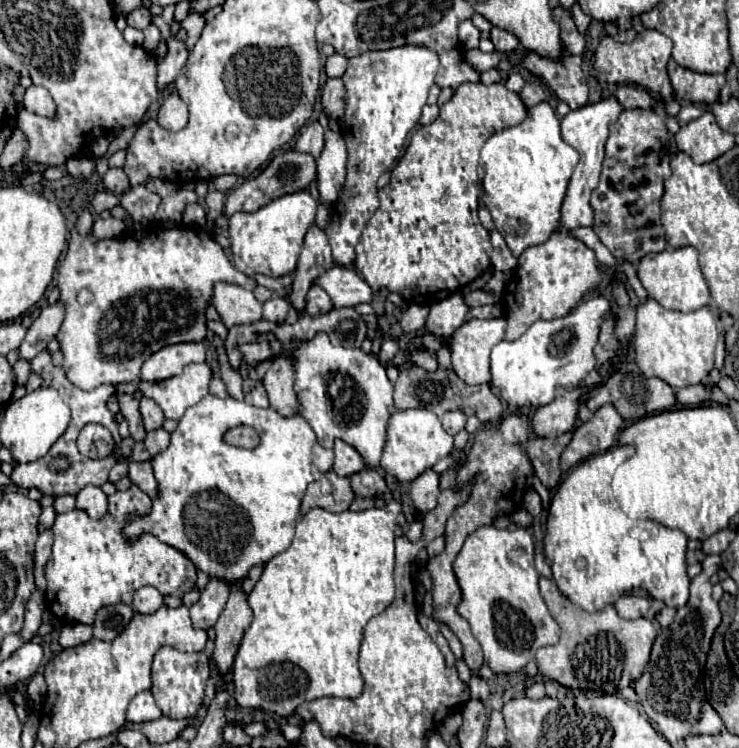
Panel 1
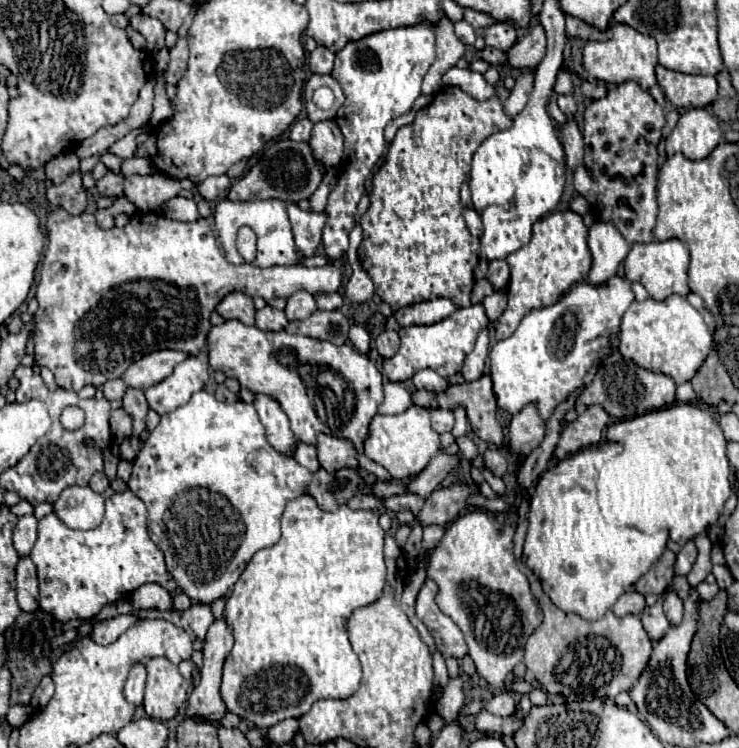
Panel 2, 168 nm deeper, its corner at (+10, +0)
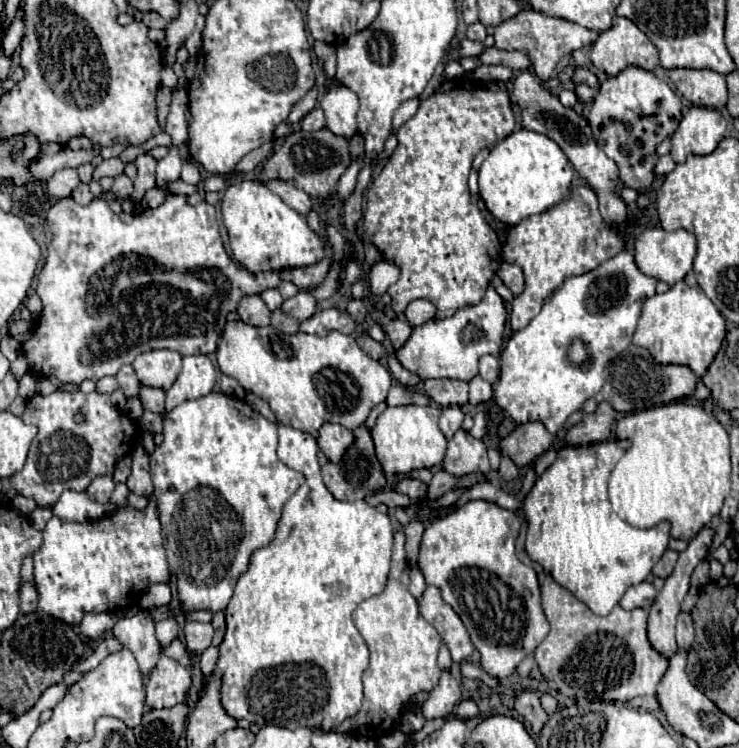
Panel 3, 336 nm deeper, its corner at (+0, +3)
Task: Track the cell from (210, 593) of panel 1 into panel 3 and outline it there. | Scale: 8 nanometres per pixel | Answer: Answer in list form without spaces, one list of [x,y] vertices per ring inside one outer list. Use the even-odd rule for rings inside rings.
[[[187,621],[183,627],[183,635],[185,635],[185,645],[191,653],[201,655],[213,639],[213,627],[211,623],[199,623],[199,621]]]

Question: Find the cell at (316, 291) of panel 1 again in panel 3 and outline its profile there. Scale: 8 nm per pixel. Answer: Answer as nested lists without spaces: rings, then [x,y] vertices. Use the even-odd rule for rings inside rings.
[[[299,291],[295,297],[285,299],[281,305],[281,311],[291,315],[297,321],[305,321],[305,319],[313,317],[315,309],[317,309],[317,301],[309,291]]]

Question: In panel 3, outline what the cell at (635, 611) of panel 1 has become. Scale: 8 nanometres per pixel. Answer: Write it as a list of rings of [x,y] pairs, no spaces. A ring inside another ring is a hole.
[[[643,581],[643,583],[635,585],[635,587],[629,587],[619,605],[621,605],[623,609],[627,609],[627,611],[637,609],[637,607],[649,609],[651,603],[655,601],[655,597],[657,597],[657,591],[653,589],[653,585],[651,585],[649,581]]]

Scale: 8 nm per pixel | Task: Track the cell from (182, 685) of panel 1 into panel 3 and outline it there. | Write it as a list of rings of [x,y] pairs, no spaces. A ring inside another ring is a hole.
[[[161,653],[155,671],[147,679],[147,705],[151,709],[163,709],[185,703],[191,685],[191,671]]]

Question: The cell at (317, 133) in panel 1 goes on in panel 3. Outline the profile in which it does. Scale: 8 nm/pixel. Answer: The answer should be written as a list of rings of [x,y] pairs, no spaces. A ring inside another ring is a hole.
[[[313,109],[309,111],[303,119],[301,119],[301,129],[303,131],[319,131],[325,127],[325,117],[323,117],[323,111],[321,109]]]

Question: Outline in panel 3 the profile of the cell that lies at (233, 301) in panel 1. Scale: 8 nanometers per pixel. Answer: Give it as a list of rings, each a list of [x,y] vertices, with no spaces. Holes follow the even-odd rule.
[[[245,295],[237,307],[237,313],[245,323],[255,327],[267,327],[271,317],[271,311],[267,309],[259,295]]]

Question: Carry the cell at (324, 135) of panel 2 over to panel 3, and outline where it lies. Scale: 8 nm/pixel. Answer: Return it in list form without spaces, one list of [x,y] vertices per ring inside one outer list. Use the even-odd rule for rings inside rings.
[[[343,85],[327,91],[321,99],[321,109],[325,113],[327,129],[333,135],[351,139],[357,133],[355,115],[359,109],[359,101],[353,91],[349,91]]]

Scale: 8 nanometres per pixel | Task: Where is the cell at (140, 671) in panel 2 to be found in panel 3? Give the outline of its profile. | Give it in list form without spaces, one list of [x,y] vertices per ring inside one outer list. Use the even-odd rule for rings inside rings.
[[[145,611],[137,613],[135,617],[117,621],[113,625],[111,633],[121,641],[123,647],[133,651],[133,655],[139,663],[139,671],[143,675],[149,675],[155,669],[161,647],[155,639],[155,623],[151,621],[151,617]]]

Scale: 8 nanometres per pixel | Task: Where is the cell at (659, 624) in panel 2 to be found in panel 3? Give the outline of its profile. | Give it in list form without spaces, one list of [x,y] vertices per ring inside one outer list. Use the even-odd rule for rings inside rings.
[[[703,527],[703,531],[699,531],[699,535],[689,543],[689,547],[687,547],[683,553],[679,553],[679,561],[677,561],[675,571],[671,573],[671,577],[665,579],[665,587],[663,587],[661,593],[657,595],[655,603],[651,605],[647,635],[649,635],[651,645],[653,645],[659,653],[663,653],[665,657],[671,657],[671,651],[677,649],[677,643],[675,643],[675,621],[677,621],[677,613],[681,611],[683,597],[687,595],[691,573],[693,573],[693,569],[697,567],[697,563],[701,561],[701,553],[707,553],[707,549],[709,549],[709,545],[711,545],[711,539],[713,539],[713,531],[711,531],[709,527]]]

